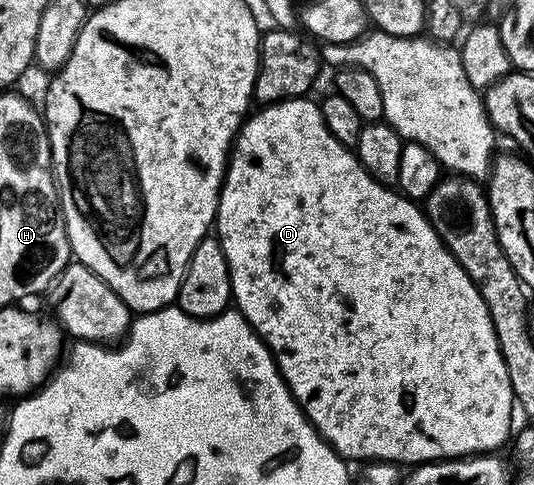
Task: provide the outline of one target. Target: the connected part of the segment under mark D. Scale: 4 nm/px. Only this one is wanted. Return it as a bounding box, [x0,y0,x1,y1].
[216,98,516,466]

